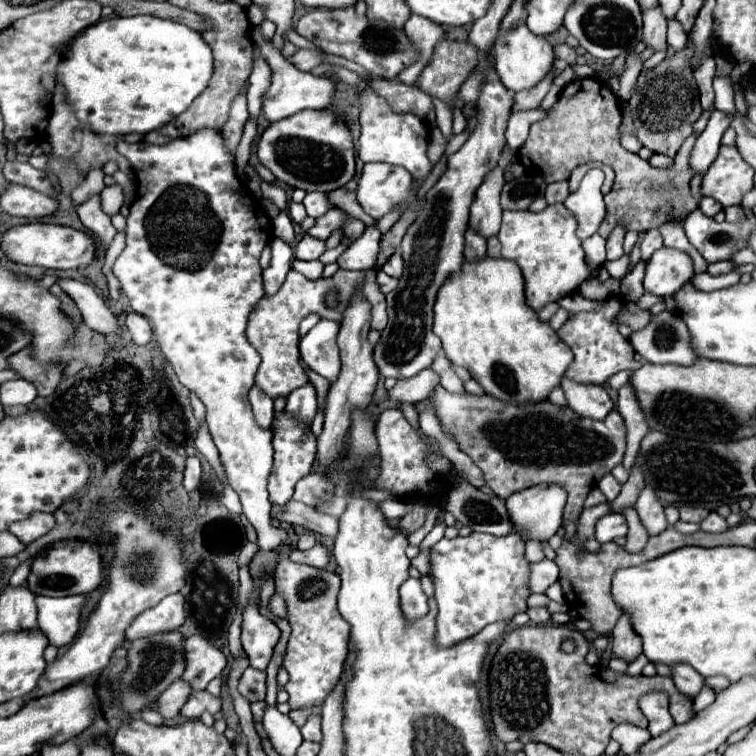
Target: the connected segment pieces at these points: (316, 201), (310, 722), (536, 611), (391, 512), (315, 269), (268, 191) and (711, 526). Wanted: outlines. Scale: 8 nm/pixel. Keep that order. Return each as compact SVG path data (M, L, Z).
M309 192L309 194L305 196L303 204L305 204L305 208L307 208L307 216L311 216L311 218L319 218L319 216L323 216L327 210L333 208L331 202L327 200L327 196L321 194L321 192Z
M311 714L305 722L305 726L301 728L303 740L311 740L311 742L321 742L321 716L319 714Z
M531 608L531 610L527 610L527 614L529 614L529 618L531 618L533 624L545 624L551 618L551 614L549 614L547 608Z
M385 500L385 502L381 502L381 510L383 510L385 518L397 520L397 518L403 518L405 514L409 514L411 506L401 500Z
M293 260L293 270L301 272L305 278L311 278L311 280L317 280L321 278L323 274L323 264L319 260L313 260L313 262L303 262L303 260Z
M262 180L260 188L263 197L269 198L280 211L287 211L287 195L283 188L275 184L264 183Z
M711 512L703 522L701 522L701 530L703 532L725 532L729 526L725 522L723 516L719 516L717 512Z

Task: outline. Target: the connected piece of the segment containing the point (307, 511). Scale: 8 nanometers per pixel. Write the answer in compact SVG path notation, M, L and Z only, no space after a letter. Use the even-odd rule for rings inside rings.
M287 502L283 506L273 504L271 506L271 518L279 520L279 522L287 522L293 526L303 526L311 532L319 532L323 536L335 536L337 534L337 518L333 516L325 516L317 510L313 510L313 506L301 504L301 502Z

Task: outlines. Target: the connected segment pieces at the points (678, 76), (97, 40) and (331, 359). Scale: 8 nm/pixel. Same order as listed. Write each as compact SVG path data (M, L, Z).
M687 40L681 52L673 52L655 68L641 72L631 92L629 106L631 106L633 124L635 124L635 134L639 142L651 152L667 154L673 158L681 148L681 144L685 142L685 138L691 136L693 124L701 116L699 90L693 78L691 58L693 58L693 48L691 48L691 40Z
M115 16L89 26L73 38L69 50L57 66L57 82L63 86L65 98L71 104L81 128L89 128L95 134L113 136L131 132L147 134L165 126L191 106L191 102L209 84L211 74L213 56L201 34L189 30L185 24L155 16Z
M323 318L299 344L303 360L331 384L339 376L339 350L337 350L339 324Z

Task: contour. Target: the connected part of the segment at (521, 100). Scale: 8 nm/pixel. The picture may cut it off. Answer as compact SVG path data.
M549 74L549 76L547 76L541 84L537 84L533 90L513 94L513 112L517 112L517 110L533 110L533 108L539 108L541 100L543 100L545 94L549 92L551 82L553 82L553 74Z

